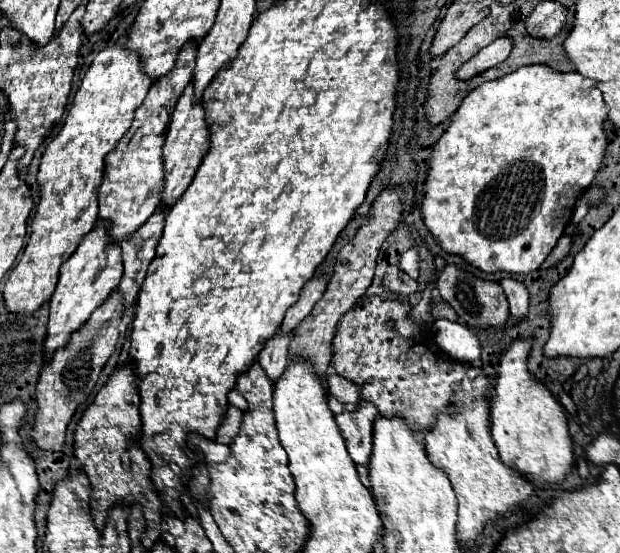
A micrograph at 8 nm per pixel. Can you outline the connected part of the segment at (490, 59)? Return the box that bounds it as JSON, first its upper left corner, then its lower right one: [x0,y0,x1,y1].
[459,37,513,79]

